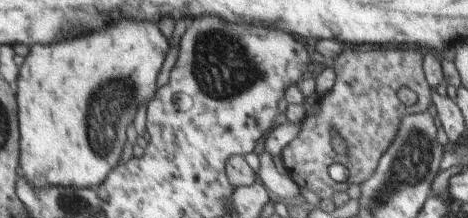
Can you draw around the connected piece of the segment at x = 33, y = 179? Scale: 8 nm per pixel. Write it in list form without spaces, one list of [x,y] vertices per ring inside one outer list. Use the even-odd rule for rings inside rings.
[[[119,21],[119,23],[113,23],[113,25],[109,25],[107,27],[107,31],[103,31],[103,35],[101,35],[101,31],[97,31],[97,33],[87,33],[87,35],[83,35],[83,37],[77,37],[77,39],[69,39],[69,41],[63,41],[63,43],[59,43],[59,45],[53,45],[53,47],[43,47],[43,45],[35,45],[33,47],[33,53],[27,57],[27,63],[20,67],[19,78],[18,78],[18,93],[19,93],[19,105],[21,105],[21,127],[23,127],[23,171],[21,171],[21,176],[30,180],[31,185],[34,185],[39,190],[44,190],[45,188],[50,188],[51,186],[73,186],[76,188],[91,188],[96,189],[101,186],[103,182],[106,181],[107,177],[115,169],[119,167],[119,164],[123,163],[123,151],[127,151],[127,139],[131,139],[131,135],[127,135],[127,127],[131,127],[131,121],[133,119],[139,119],[139,111],[143,111],[143,107],[147,107],[147,103],[151,103],[151,100],[154,98],[154,95],[158,94],[159,91],[159,75],[163,75],[163,67],[167,67],[167,55],[171,55],[171,35],[167,35],[167,31],[163,31],[163,27],[159,27],[159,23],[149,23],[149,21]],[[119,79],[125,79],[125,81],[129,81],[129,85],[133,85],[135,83],[135,89],[133,89],[133,93],[131,91],[127,91],[127,87],[125,87],[125,83],[123,81],[119,81]]]

